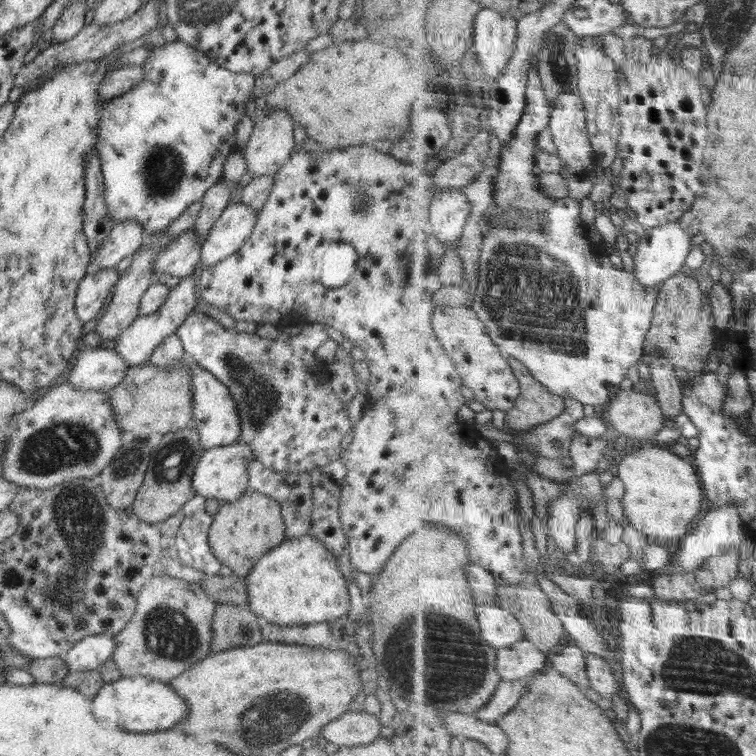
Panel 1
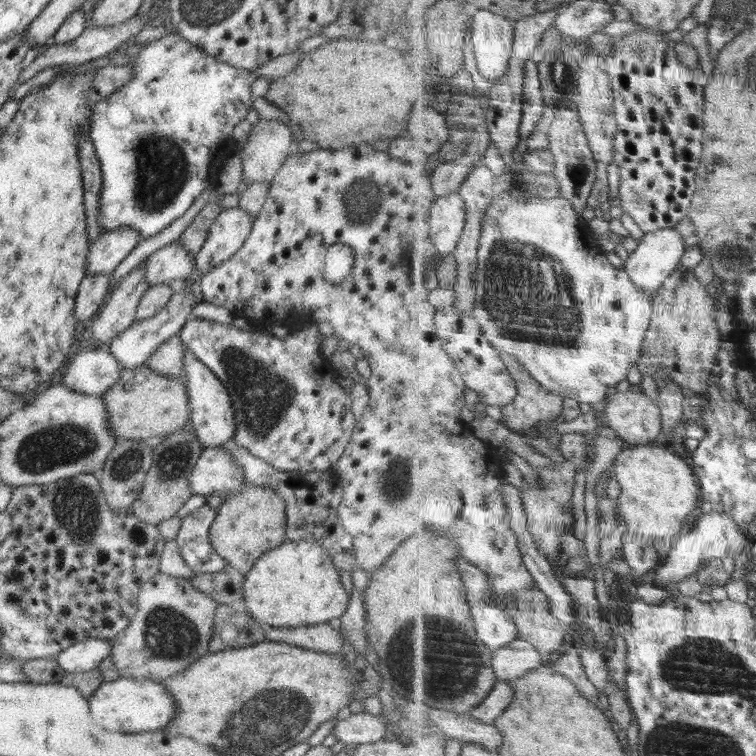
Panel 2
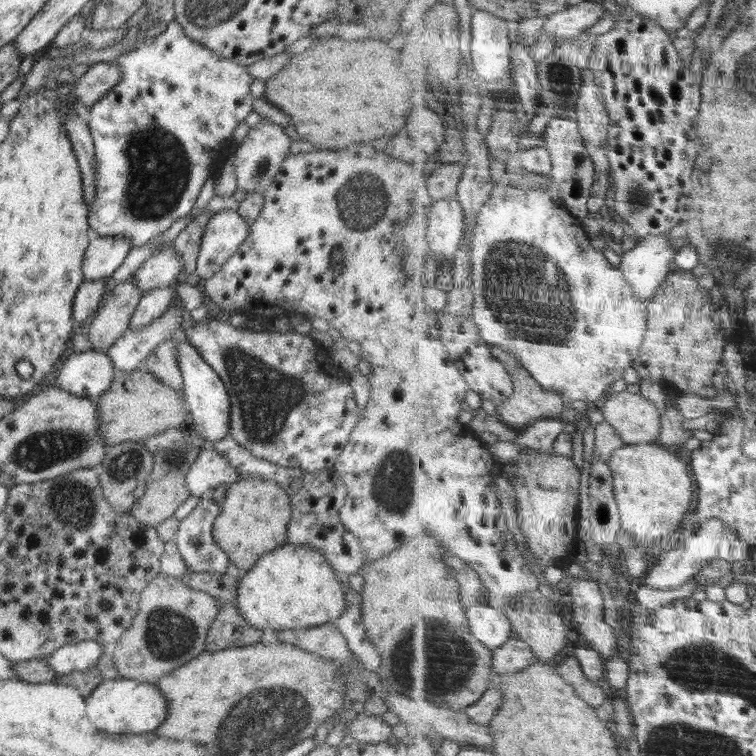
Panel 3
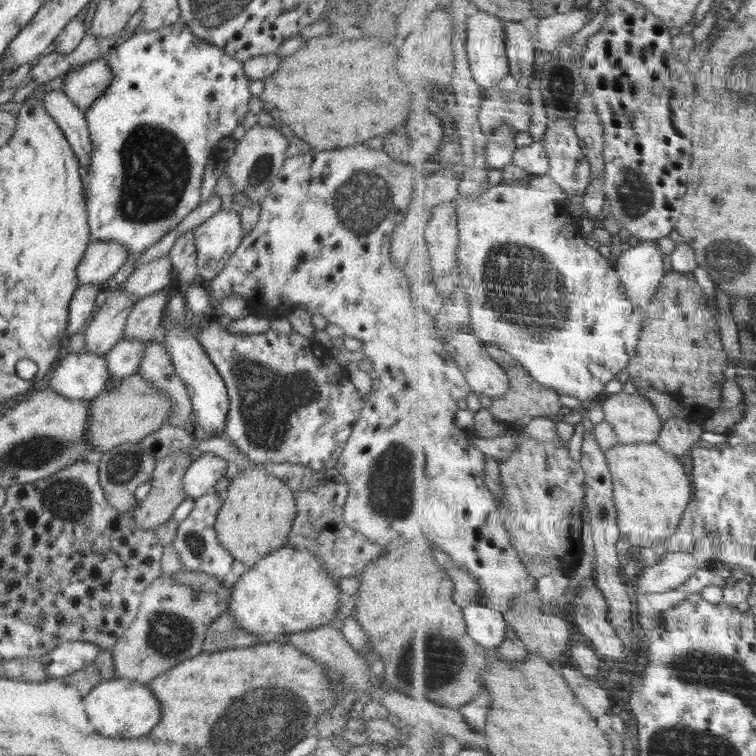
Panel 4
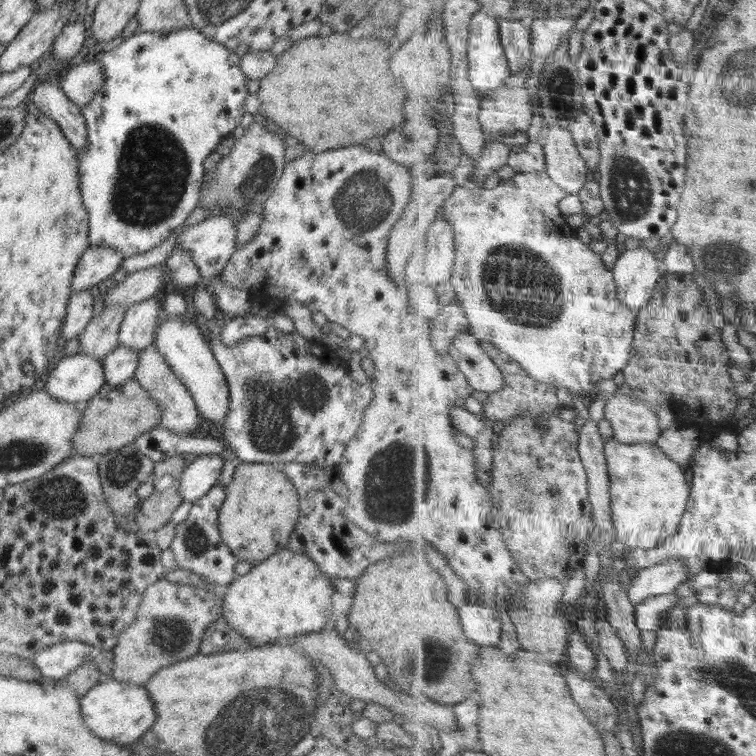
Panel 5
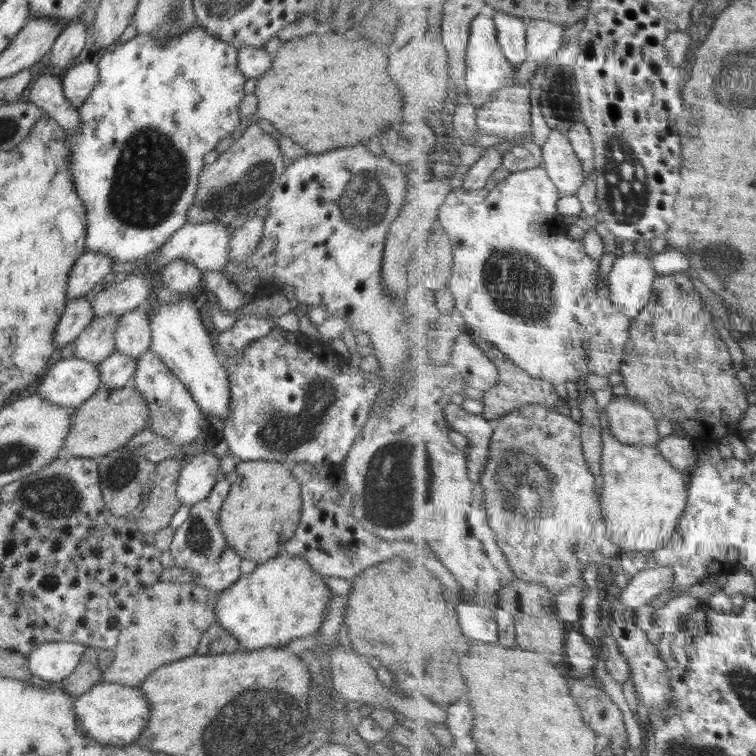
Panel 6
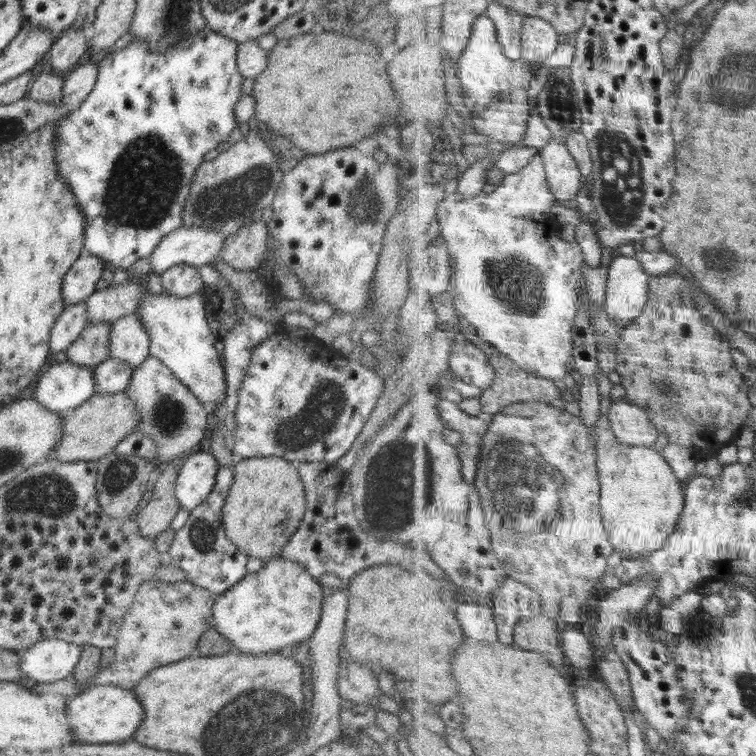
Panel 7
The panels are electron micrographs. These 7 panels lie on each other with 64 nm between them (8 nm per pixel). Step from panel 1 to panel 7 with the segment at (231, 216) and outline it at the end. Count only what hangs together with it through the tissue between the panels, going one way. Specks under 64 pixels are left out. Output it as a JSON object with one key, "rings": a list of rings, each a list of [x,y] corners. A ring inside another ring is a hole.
{"rings":[[[180,226],[164,236],[150,256],[151,268],[159,275],[174,264],[186,264],[192,267],[213,266],[213,260],[220,260],[218,253],[224,245],[224,236],[220,232]]]}

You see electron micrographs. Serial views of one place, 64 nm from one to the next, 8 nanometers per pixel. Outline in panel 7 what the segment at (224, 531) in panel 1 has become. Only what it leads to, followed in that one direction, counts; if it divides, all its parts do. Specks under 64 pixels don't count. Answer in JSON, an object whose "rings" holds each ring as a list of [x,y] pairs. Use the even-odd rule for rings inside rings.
{"rings":[[[280,457],[237,459],[234,481],[222,506],[226,537],[249,557],[269,560],[278,557],[296,532],[306,512],[304,483],[296,463]]]}

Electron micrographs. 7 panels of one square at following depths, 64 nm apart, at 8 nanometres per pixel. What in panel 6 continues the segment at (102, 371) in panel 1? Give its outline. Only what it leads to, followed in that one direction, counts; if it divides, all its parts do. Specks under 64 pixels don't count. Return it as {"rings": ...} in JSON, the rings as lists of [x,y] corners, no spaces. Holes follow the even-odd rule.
{"rings":[[[71,356],[49,365],[35,391],[49,404],[73,411],[86,403],[101,384],[98,364]]]}

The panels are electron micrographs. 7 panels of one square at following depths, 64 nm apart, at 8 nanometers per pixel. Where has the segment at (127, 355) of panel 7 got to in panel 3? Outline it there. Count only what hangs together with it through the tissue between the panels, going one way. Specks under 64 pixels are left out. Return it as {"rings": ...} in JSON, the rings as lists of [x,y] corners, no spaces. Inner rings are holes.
{"rings":[[[172,287],[154,288],[150,292],[144,292],[138,306],[130,317],[130,330],[142,330],[150,326],[154,320],[162,316],[162,312],[170,307],[174,296]]]}

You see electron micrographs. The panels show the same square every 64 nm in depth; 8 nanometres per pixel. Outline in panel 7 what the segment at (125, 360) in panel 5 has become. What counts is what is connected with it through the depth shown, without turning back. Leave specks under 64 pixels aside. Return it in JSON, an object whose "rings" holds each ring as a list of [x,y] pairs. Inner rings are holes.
{"rings":[[[108,358],[93,369],[96,380],[96,391],[100,394],[118,394],[127,390],[133,370],[114,358]]]}

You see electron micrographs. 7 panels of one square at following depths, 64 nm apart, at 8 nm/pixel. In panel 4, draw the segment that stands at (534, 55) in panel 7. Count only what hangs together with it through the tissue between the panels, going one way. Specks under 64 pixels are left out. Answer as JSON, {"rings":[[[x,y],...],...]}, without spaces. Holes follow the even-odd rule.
{"rings":[[[589,5],[568,14],[556,14],[541,19],[535,28],[537,48],[548,55],[556,51],[564,42],[569,41],[576,32],[580,32],[591,21]]]}

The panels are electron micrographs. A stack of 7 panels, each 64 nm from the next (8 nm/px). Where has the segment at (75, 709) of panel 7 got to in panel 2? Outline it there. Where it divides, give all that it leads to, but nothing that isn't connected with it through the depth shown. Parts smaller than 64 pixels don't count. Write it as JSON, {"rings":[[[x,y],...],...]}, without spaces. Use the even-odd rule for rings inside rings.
{"rings":[[[137,677],[125,678],[112,681],[105,681],[96,689],[94,696],[88,700],[90,702],[90,716],[92,722],[108,728],[112,732],[152,732],[152,730],[160,730],[164,728],[176,714],[174,700],[172,696],[168,696],[168,692],[152,682],[152,680],[144,680]]]}

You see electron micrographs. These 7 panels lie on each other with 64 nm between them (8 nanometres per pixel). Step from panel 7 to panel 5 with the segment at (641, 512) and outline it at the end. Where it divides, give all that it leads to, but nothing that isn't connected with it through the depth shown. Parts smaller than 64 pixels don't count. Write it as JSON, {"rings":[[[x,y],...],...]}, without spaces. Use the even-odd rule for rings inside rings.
{"rings":[[[612,437],[606,442],[605,453],[610,474],[615,542],[623,543],[629,551],[663,546],[679,531],[691,502],[692,488],[684,470],[656,443],[624,444]]]}

